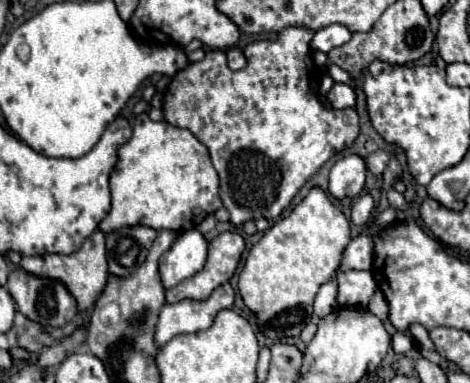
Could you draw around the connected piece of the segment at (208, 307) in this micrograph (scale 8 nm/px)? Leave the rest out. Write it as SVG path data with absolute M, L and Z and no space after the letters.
M229 282L215 288L207 300L185 298L177 304L165 304L159 314L155 332L157 346L167 344L177 334L207 330L213 324L215 314L219 310L231 308L231 304L233 304L233 288Z

